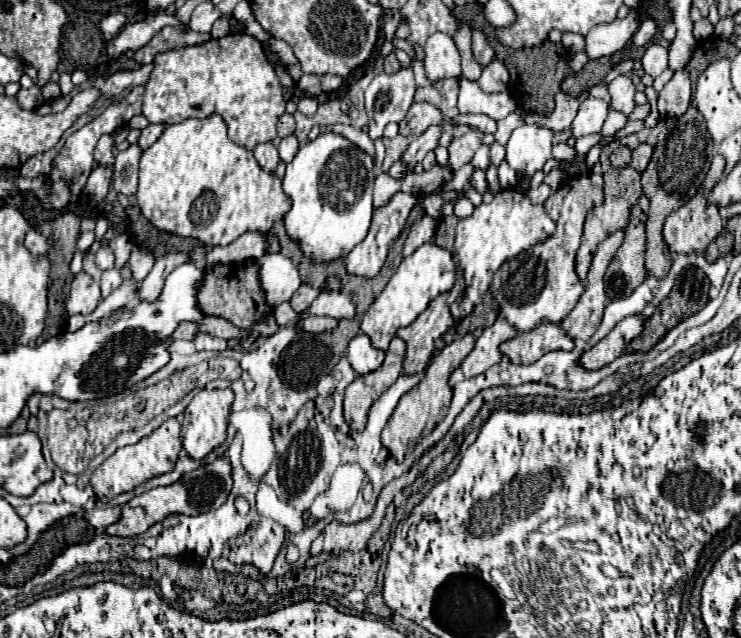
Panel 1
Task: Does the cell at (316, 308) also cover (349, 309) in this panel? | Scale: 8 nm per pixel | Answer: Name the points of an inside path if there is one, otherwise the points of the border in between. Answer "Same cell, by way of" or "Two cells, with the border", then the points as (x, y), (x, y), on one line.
Same cell, by way of (332, 307)

